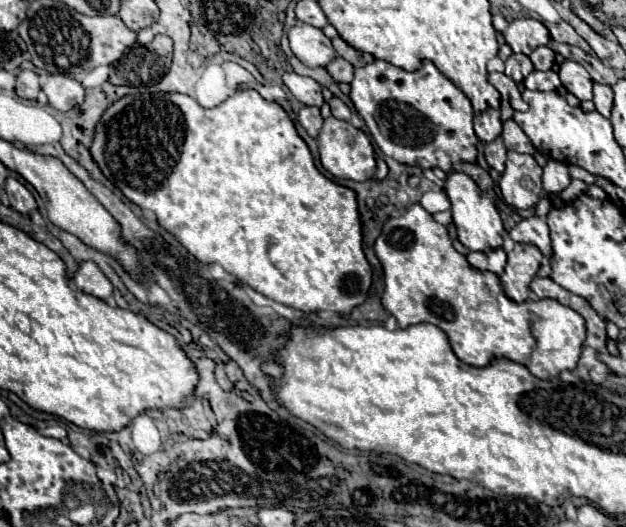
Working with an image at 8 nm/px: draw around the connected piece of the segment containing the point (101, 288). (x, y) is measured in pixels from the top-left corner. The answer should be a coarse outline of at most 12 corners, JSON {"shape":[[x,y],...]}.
{"shape":[[82,261],[74,273],[80,291],[106,301],[112,283],[94,261]]}

